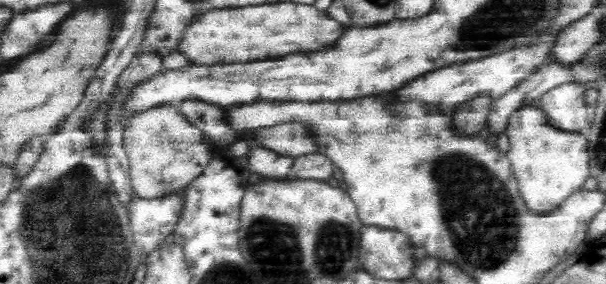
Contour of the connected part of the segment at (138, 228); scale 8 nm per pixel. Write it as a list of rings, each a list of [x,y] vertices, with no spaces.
[[[132,190],[132,199],[125,208],[136,247],[143,256],[173,233],[182,208],[182,199],[175,194],[158,199],[143,199]]]

